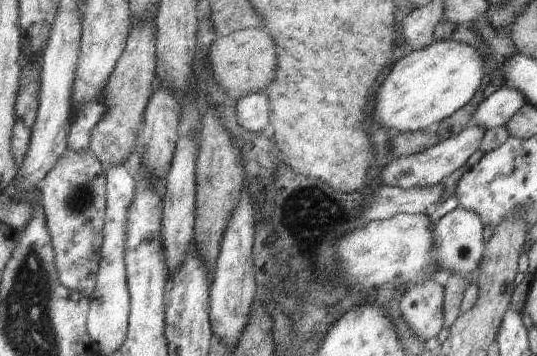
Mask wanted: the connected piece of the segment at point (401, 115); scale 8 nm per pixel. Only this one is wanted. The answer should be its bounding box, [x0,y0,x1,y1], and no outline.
[375,39,481,133]

